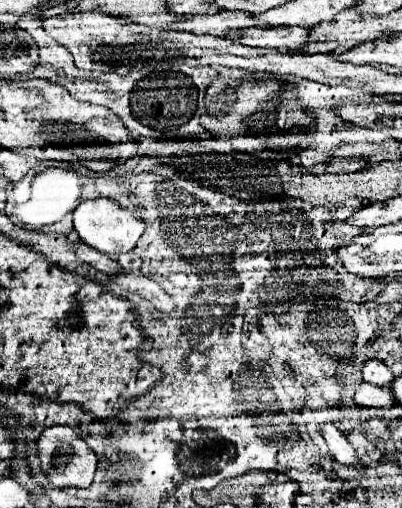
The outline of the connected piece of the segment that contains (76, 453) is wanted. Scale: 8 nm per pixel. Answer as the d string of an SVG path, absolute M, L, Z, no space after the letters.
M56 425L56 427L44 429L44 433L42 433L40 461L42 461L42 471L44 471L44 475L48 477L48 481L50 481L54 487L60 487L60 489L64 489L64 487L80 487L80 489L86 489L86 487L90 487L90 483L92 483L98 457L96 457L96 453L86 445L86 441L82 441L82 439L78 437L78 433L76 433L72 427Z

